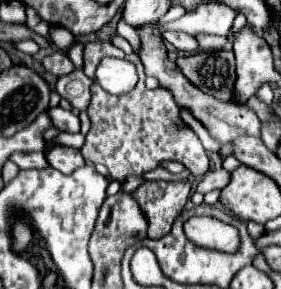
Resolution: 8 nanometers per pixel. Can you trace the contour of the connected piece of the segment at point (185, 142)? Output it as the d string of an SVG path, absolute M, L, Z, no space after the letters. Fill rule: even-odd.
M93 41L93 43L85 45L83 61L85 61L85 75L89 79L93 79L91 103L87 109L89 119L91 119L91 131L87 133L85 145L81 147L81 153L89 163L105 165L109 169L109 175L119 183L125 183L127 177L131 177L131 175L143 177L145 173L153 171L161 159L179 161L187 169L191 169L193 175L205 175L209 171L207 153L205 153L199 137L193 133L193 129L181 119L181 113L179 113L173 93L165 87L159 87L159 89L145 87L144 67L136 53L126 55L107 41ZM103 55L123 57L137 67L139 83L135 85L133 91L129 91L125 95L103 93L103 89L95 81L95 69Z

